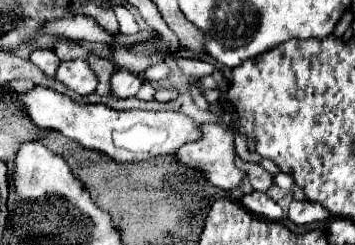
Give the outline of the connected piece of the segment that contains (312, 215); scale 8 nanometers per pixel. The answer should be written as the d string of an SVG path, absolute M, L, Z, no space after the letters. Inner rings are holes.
M291 201L289 205L289 219L297 225L303 225L303 223L315 223L315 221L321 221L321 219L327 219L329 217L329 211L317 203L309 203L309 201Z

